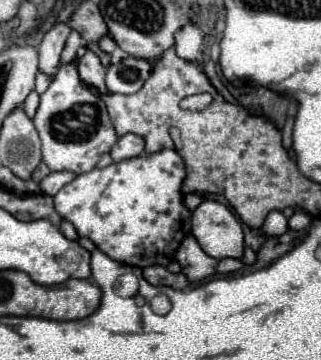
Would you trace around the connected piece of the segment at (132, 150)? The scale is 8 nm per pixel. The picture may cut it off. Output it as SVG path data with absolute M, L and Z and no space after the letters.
M128 133L128 135L122 135L112 151L110 151L110 157L114 161L122 161L122 159L132 159L132 157L138 157L144 153L144 139L134 135L134 133Z

